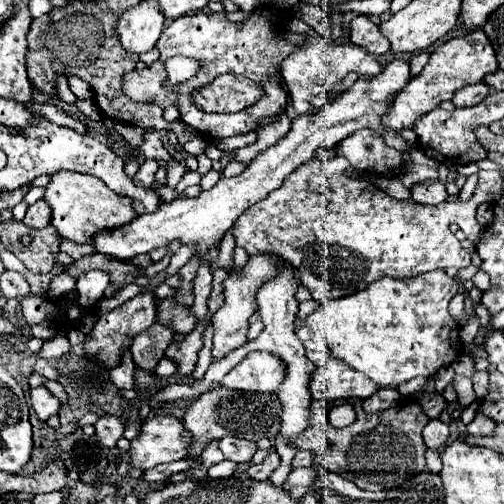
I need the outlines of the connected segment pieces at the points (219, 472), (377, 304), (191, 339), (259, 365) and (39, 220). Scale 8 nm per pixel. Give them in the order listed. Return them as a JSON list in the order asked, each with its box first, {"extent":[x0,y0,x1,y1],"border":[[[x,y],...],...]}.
[{"extent":[207,460,237,479],"border":[[[224,460],[220,463],[209,468],[207,472],[208,479],[222,479],[226,477],[231,477],[234,472],[237,470],[237,464]]]},{"extent":[304,269,460,387],"border":[[[436,269],[432,273],[416,275],[412,279],[378,279],[370,283],[364,291],[348,295],[344,299],[332,299],[322,303],[304,323],[316,333],[322,333],[332,347],[336,359],[348,363],[352,369],[374,379],[378,387],[398,387],[414,377],[436,375],[440,367],[450,365],[460,353],[460,327],[448,313],[450,299],[458,293],[460,283],[454,277],[448,277],[444,271]]]},{"extent":[166,319,206,375],"border":[[[200,319],[196,329],[182,343],[174,341],[166,349],[166,357],[170,357],[178,365],[178,375],[190,375],[194,371],[194,365],[198,361],[198,351],[202,349],[204,325],[206,325],[204,319]]]},{"extent":[224,353,284,393],"border":[[[250,353],[242,363],[238,363],[226,377],[224,385],[242,391],[262,391],[272,393],[284,381],[284,365],[276,355]]]},{"extent":[24,199,52,229],"border":[[[40,199],[40,201],[36,201],[34,205],[28,207],[24,223],[30,225],[30,227],[34,227],[34,229],[42,229],[42,227],[50,225],[50,219],[52,219],[52,209],[48,207],[48,203],[44,203]]]}]

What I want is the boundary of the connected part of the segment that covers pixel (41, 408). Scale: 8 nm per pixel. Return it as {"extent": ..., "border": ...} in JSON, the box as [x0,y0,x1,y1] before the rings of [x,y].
{"extent":[30,387,60,421],"border":[[[46,387],[30,389],[30,399],[32,399],[32,407],[40,421],[46,421],[50,415],[60,411],[60,401]]]}

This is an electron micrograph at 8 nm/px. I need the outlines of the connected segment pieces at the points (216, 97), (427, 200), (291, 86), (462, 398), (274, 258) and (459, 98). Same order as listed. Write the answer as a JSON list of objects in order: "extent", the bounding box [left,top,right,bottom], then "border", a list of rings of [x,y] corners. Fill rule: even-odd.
[{"extent":[192,75,264,113],"border":[[[220,75],[192,93],[192,103],[206,113],[236,113],[264,95],[262,87],[242,75]]]},{"extent":[412,181,448,205],"border":[[[424,181],[412,189],[412,197],[422,205],[440,205],[448,199],[448,193],[440,181]]]},{"extent":[282,37,384,113],"border":[[[310,37],[306,41],[306,45],[292,53],[290,57],[286,57],[282,61],[282,77],[286,81],[290,99],[292,99],[292,107],[296,113],[308,113],[310,111],[310,97],[320,95],[320,93],[328,93],[332,91],[338,83],[342,83],[342,79],[348,73],[356,73],[360,77],[376,77],[384,67],[382,63],[366,53],[362,47],[358,45],[334,45],[334,43],[326,43],[322,37]]]},{"extent":[454,375,478,407],"border":[[[455,375],[454,381],[456,381],[457,401],[460,403],[460,407],[468,407],[474,401],[478,401],[478,397],[474,395],[474,389],[472,389],[471,378]]]},{"extent":[212,253,280,361],"border":[[[260,253],[256,257],[250,257],[248,263],[236,273],[232,271],[228,279],[224,279],[222,295],[224,295],[224,305],[212,315],[212,325],[214,325],[214,349],[212,357],[218,361],[226,357],[232,349],[244,345],[248,341],[248,327],[250,327],[250,317],[258,311],[256,303],[256,291],[268,281],[278,275],[278,263],[280,257],[274,253]]]},{"extent":[452,83,488,107],"border":[[[476,83],[476,85],[468,85],[468,87],[462,87],[460,91],[456,91],[452,103],[456,107],[472,107],[472,105],[478,105],[480,101],[484,101],[484,97],[488,95],[488,85],[484,83]]]}]

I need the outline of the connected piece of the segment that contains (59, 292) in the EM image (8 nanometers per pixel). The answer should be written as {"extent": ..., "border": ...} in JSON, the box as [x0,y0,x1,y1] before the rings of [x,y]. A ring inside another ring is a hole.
{"extent":[46,275,76,301],"border":[[[58,275],[58,277],[54,277],[52,279],[52,283],[50,283],[50,291],[46,293],[46,299],[50,299],[50,301],[54,301],[54,299],[60,299],[62,295],[66,295],[66,293],[70,293],[70,291],[74,291],[76,289],[76,279],[72,279],[70,275]]]}

